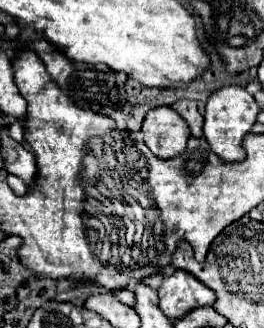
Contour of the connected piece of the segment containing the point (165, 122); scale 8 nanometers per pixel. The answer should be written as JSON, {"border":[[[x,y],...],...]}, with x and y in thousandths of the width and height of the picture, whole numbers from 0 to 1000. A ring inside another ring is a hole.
{"border":[[[652,326],[568,332],[538,381],[545,436],[606,485],[652,485],[705,454],[720,393]]]}

